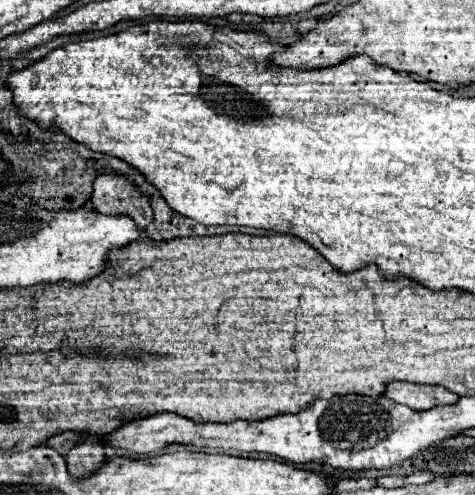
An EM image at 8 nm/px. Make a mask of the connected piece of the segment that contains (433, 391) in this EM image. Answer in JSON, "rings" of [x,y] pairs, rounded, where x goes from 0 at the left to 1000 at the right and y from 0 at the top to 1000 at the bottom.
{"rings":[[[823,772],[811,788],[811,800],[869,828],[903,828],[912,820],[958,816],[966,808],[962,796],[945,792],[933,780],[891,780],[869,772]]]}

